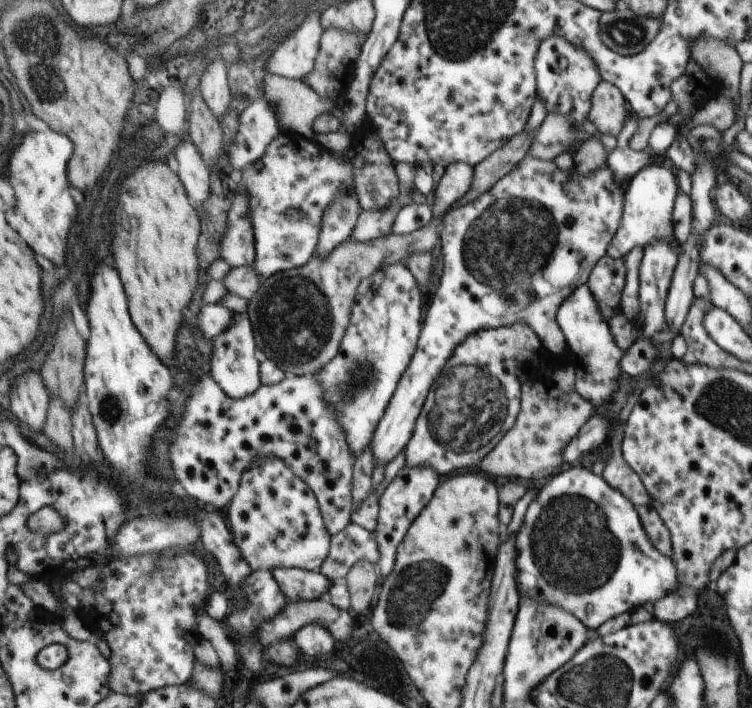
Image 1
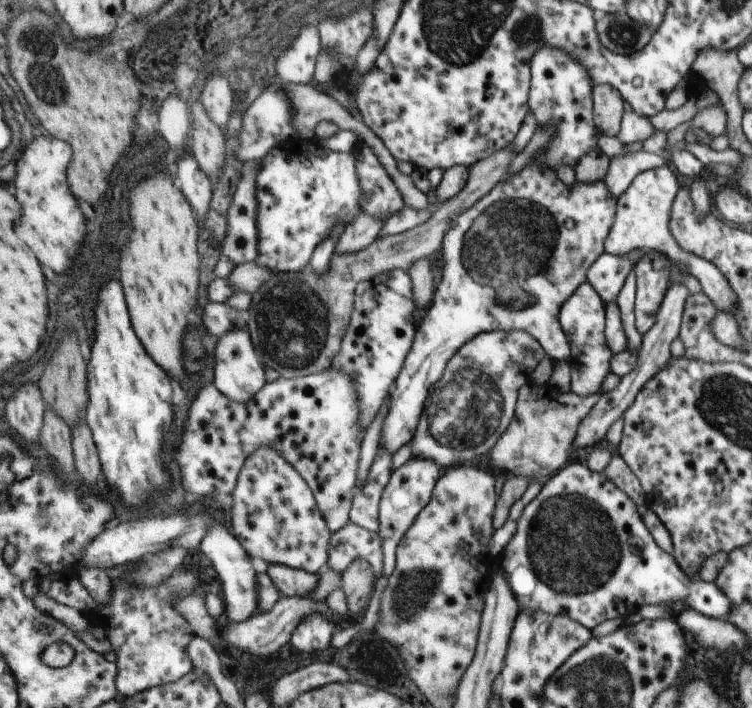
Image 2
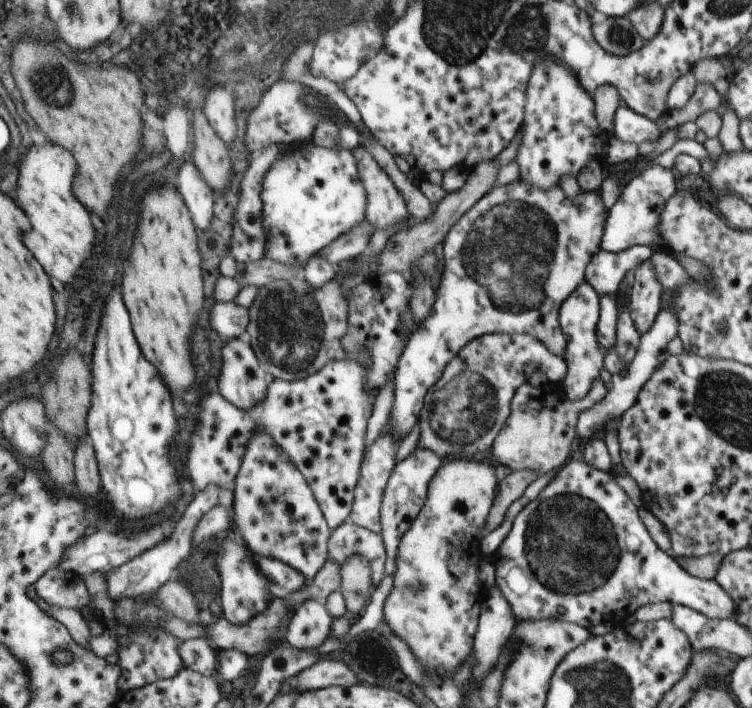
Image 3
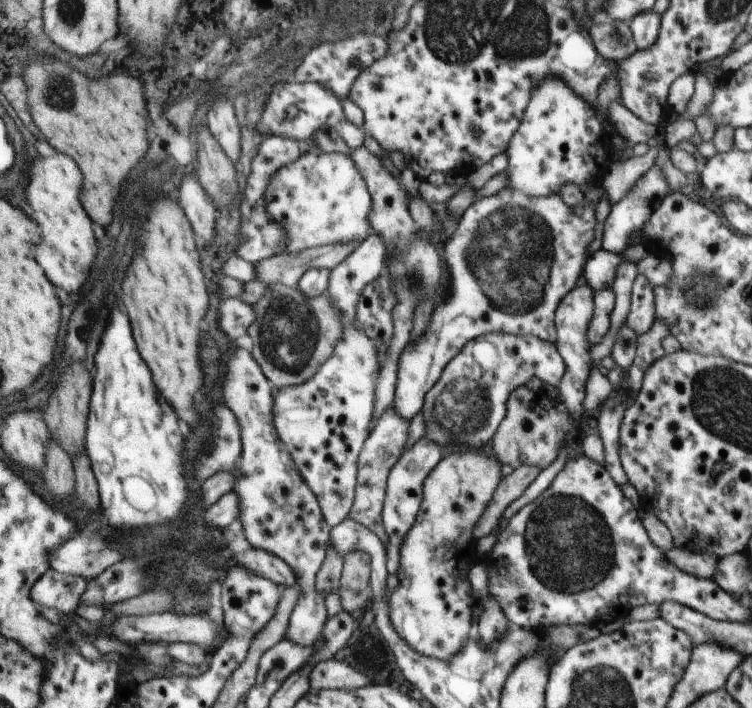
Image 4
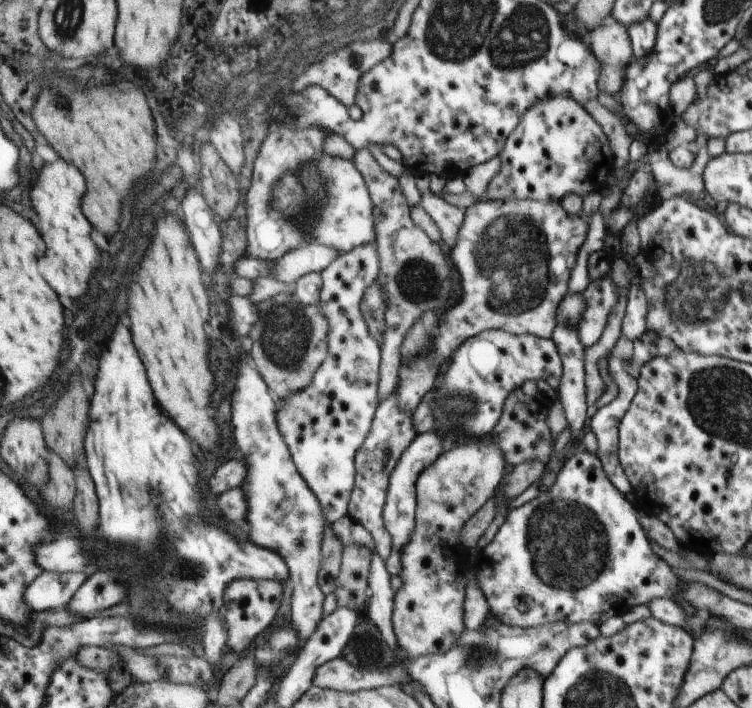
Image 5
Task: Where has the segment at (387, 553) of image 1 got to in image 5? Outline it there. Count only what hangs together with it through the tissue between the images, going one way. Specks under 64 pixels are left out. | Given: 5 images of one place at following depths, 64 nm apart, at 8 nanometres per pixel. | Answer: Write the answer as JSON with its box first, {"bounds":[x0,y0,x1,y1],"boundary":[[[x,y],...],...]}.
{"bounds":[384,430,446,576],"boundary":[[[431,430],[419,434],[418,438],[406,449],[400,463],[389,478],[388,500],[385,501],[384,519],[385,525],[392,535],[392,543],[395,545],[390,556],[385,560],[386,568],[391,576],[399,576],[402,572],[400,548],[410,542],[412,530],[414,530],[416,503],[419,501],[417,482],[421,478],[421,474],[437,461],[437,458],[441,456],[446,448],[446,446],[442,445],[442,436],[437,432]]]}

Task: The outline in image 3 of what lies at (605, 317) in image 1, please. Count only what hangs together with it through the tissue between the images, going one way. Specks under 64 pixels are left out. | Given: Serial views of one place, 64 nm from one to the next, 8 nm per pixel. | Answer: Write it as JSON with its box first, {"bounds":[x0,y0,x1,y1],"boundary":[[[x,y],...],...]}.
{"bounds":[585,246,655,296],"boundary":[[[632,246],[619,253],[601,249],[585,270],[585,282],[599,296],[616,296],[630,270],[646,262],[655,252],[649,246]]]}

